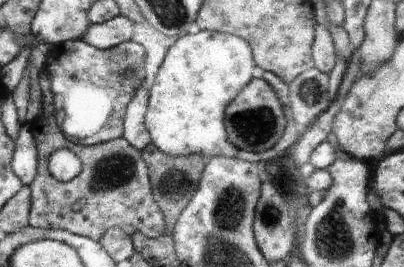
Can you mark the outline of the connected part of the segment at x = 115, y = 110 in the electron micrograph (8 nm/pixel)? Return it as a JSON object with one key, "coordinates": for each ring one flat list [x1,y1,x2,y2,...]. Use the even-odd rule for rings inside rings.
{"coordinates":[[83,40,53,46,43,69,54,95,59,126,69,140,91,146,123,137,127,107,146,77,144,56,142,44,131,41,105,50]]}

